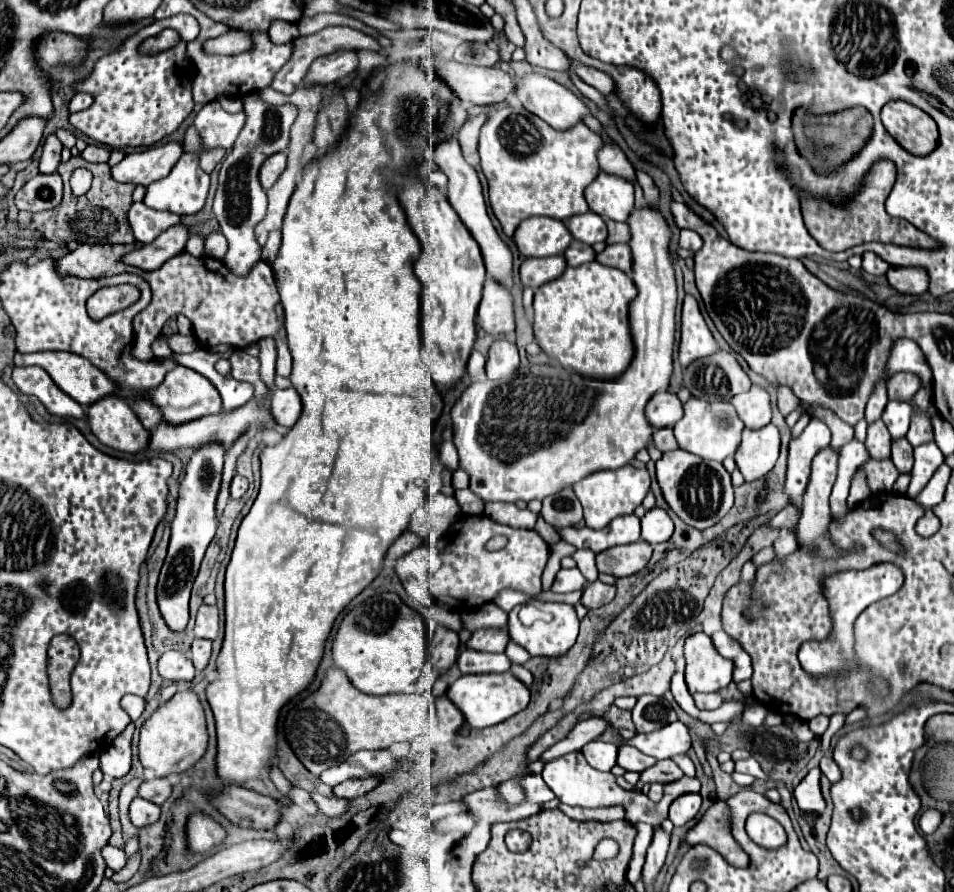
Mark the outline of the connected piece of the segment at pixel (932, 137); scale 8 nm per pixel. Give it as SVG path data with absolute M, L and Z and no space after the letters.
M892 101L882 107L882 123L886 131L912 155L926 155L934 151L938 141L938 127L934 119L906 101Z

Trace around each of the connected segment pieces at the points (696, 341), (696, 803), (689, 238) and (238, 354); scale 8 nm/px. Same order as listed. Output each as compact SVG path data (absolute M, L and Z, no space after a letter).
M686 295L682 307L682 339L680 339L680 353L678 353L682 369L694 363L694 359L714 355L714 351L718 351L718 343L712 337L698 309L698 301Z
M688 793L688 795L682 795L678 797L672 805L670 805L670 821L676 825L676 827L682 827L686 825L690 819L696 817L696 813L700 811L700 803L702 803L702 797L698 793Z
M682 229L678 245L680 245L682 249L690 249L690 251L694 251L694 253L696 253L696 251L702 247L702 237L700 237L696 231L690 231L690 229Z
M235 349L230 357L232 363L232 377L238 381L250 381L256 387L256 397L258 395L266 395L266 385L260 381L258 369L260 369L260 361L258 357L247 354L242 349Z

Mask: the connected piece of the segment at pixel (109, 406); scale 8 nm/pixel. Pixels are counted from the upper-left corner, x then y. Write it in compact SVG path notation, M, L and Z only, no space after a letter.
M118 395L92 403L88 407L88 425L104 445L126 453L144 449L150 437L150 431L142 427L134 411Z

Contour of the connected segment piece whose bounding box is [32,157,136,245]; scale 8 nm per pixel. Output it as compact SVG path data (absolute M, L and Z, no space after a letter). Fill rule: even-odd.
M72 157L68 163L60 163L58 173L64 179L64 199L62 199L62 207L56 207L52 211L44 211L44 213L36 213L32 217L32 225L50 241L64 245L68 241L80 241L80 243L134 243L134 235L130 231L128 225L128 209L132 205L132 191L134 185L130 183L118 183L112 179L110 175L110 167L108 163L88 163L82 157ZM84 167L88 171L92 171L94 181L92 187L88 189L86 195L76 197L70 191L68 179L72 175L74 169Z

